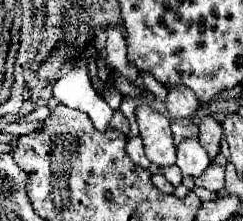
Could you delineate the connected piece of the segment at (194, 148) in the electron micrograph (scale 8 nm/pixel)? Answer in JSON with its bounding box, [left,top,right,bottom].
[176,138,210,178]

